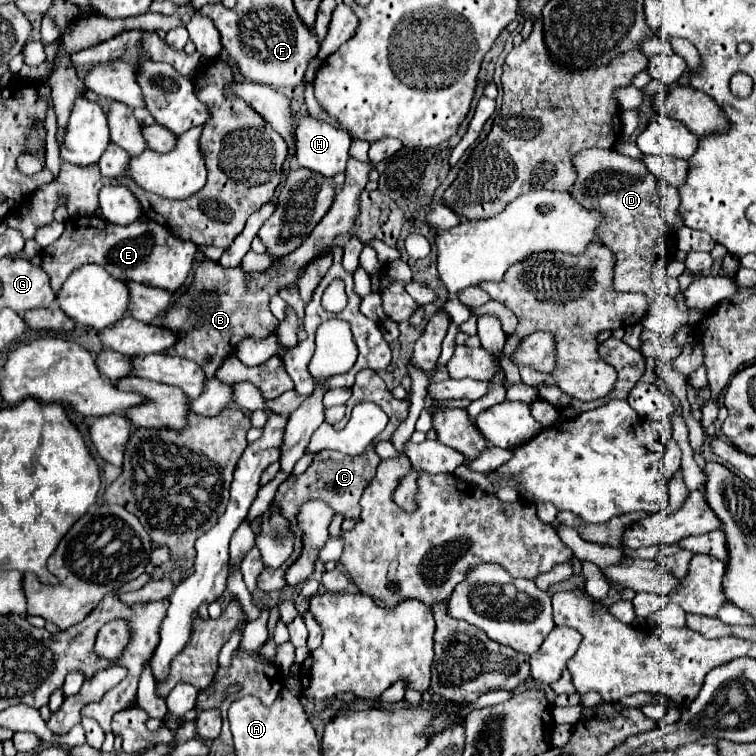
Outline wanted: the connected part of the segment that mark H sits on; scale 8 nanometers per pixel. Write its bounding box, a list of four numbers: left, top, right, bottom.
[296,112,350,178]

